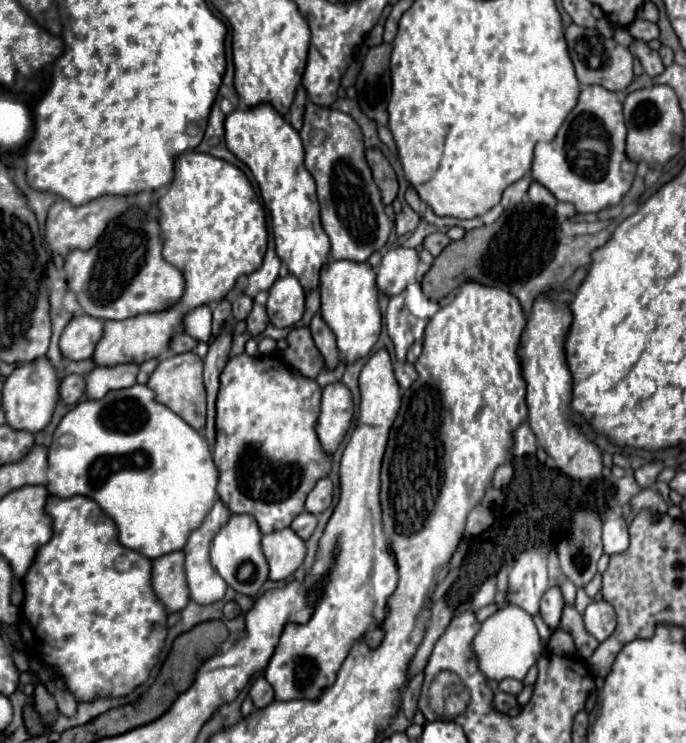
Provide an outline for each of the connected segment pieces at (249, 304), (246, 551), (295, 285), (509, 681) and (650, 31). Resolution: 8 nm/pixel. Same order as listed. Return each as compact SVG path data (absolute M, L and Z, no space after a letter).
M239 294L233 298L233 316L235 320L245 320L247 314L251 312L253 308L253 298L247 296L247 294Z
M233 514L229 518L229 522L219 530L219 534L215 536L215 540L211 544L213 566L217 568L221 578L233 590L237 590L239 594L245 594L245 596L257 596L257 592L269 578L269 564L267 564L263 550L261 550L261 536L263 534L259 532L259 526L255 524L253 516Z
M293 274L285 278L277 278L275 284L269 288L267 300L267 314L273 326L285 328L293 326L301 320L305 312L305 290L301 288L299 280Z
M505 678L499 682L499 690L501 692L509 692L509 694L519 694L523 690L523 682L521 680L513 680L513 678Z
M635 20L627 30L629 30L629 34L631 34L633 38L637 38L637 40L645 40L645 42L649 42L649 40L653 40L653 38L659 36L659 28L657 28L657 24L647 22L647 20Z

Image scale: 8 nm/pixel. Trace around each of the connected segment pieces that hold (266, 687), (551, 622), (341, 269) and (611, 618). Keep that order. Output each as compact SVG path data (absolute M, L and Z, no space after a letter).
M259 676L259 678L255 678L255 682L249 690L249 696L253 698L255 708L265 708L267 704L273 702L273 688L271 688L271 684L267 684L267 680L263 676Z
M553 586L543 594L541 618L551 630L555 630L555 628L559 628L561 612L563 612L563 596L561 596L561 590L557 586Z
M329 258L329 262L321 268L319 292L320 314L329 324L329 328L335 332L337 346L345 362L351 364L357 358L367 356L381 334L381 312L377 304L379 290L373 266L369 262Z
M599 600L599 602L591 602L583 614L585 618L585 630L595 636L599 642L607 640L615 626L617 626L617 618L615 618L615 610L611 604L607 604L605 600Z

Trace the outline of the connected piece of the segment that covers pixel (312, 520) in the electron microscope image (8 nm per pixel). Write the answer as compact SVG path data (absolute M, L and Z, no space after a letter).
M301 512L301 514L293 520L293 524L291 524L291 528L293 528L303 540L307 540L307 538L313 534L315 526L317 526L317 516L311 514L311 512Z

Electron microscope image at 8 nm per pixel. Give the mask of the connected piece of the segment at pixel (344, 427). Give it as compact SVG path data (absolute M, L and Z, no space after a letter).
M343 382L327 384L323 388L321 414L317 422L317 436L327 452L335 452L347 434L353 418L353 396Z

